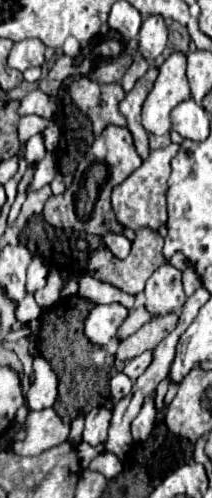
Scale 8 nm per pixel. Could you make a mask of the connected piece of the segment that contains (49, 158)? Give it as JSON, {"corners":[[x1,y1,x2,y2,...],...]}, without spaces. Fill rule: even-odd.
{"corners":[[49,152,37,166,35,170,35,178,31,182,31,190,39,190,41,186,49,184,53,180,53,176,57,174,57,162,55,162,55,156]]}

